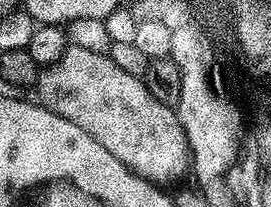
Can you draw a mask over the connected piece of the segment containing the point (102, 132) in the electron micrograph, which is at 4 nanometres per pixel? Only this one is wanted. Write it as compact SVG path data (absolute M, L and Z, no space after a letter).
M71 44L65 49L63 56L55 60L55 64L42 69L35 93L37 93L36 101L40 105L63 116L63 120L71 120L75 128L83 128L83 132L87 132L91 140L103 144L107 152L111 152L117 160L141 178L147 178L150 182L158 184L166 184L165 182L169 181L173 174L181 174L184 170L186 173L190 169L189 145L177 120L176 109L165 102L155 100L155 96L151 96L142 79L123 72L123 68L114 64L108 54L91 52L88 48L79 48Z

